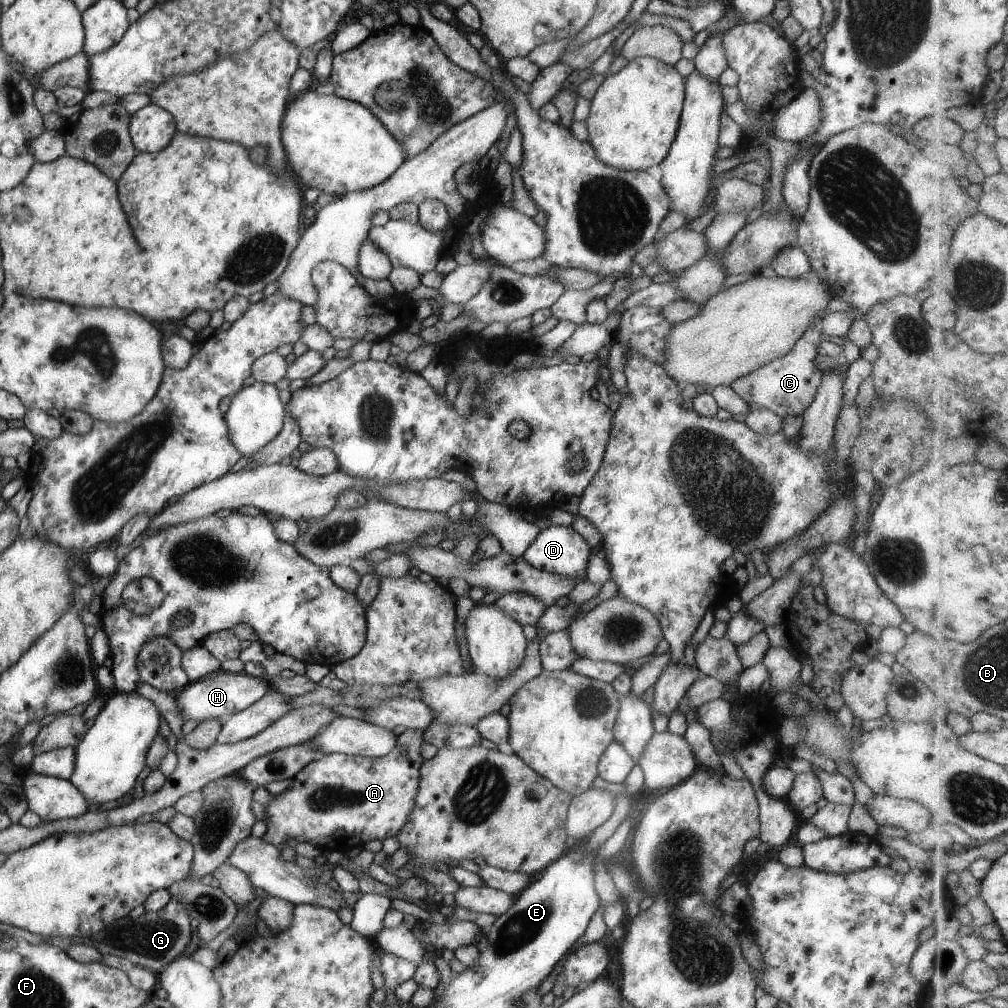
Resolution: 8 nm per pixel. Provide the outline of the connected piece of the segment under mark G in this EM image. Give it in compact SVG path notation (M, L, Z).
M170 897L167 904L158 911L147 911L134 919L125 915L87 937L97 944L95 949L101 955L120 956L157 974L167 963L182 954L183 948L189 942L193 924L180 898Z

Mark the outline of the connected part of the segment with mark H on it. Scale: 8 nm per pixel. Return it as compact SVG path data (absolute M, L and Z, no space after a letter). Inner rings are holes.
M219 670L212 676L205 676L202 679L189 683L189 686L176 697L178 713L184 718L192 718L199 722L206 718L228 719L236 712L247 708L256 700L259 700L268 690L266 678L249 676L243 672L226 673Z

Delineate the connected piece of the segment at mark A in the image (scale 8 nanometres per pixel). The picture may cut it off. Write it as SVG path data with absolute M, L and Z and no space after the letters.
M405 729L398 735L396 745L391 752L388 752L382 757L362 757L359 755L348 755L343 753L327 753L316 761L308 762L291 780L291 784L283 790L280 794L273 797L269 804L264 806L264 824L266 825L266 832L260 838L266 843L272 844L276 847L282 847L284 844L296 842L308 842L323 852L339 851L345 853L351 848L363 848L364 844L369 840L379 839L385 840L389 837L395 837L399 829L408 821L408 814L412 812L413 797L418 789L419 784L419 769L422 763L419 755L419 746L424 742L422 739L423 729Z

